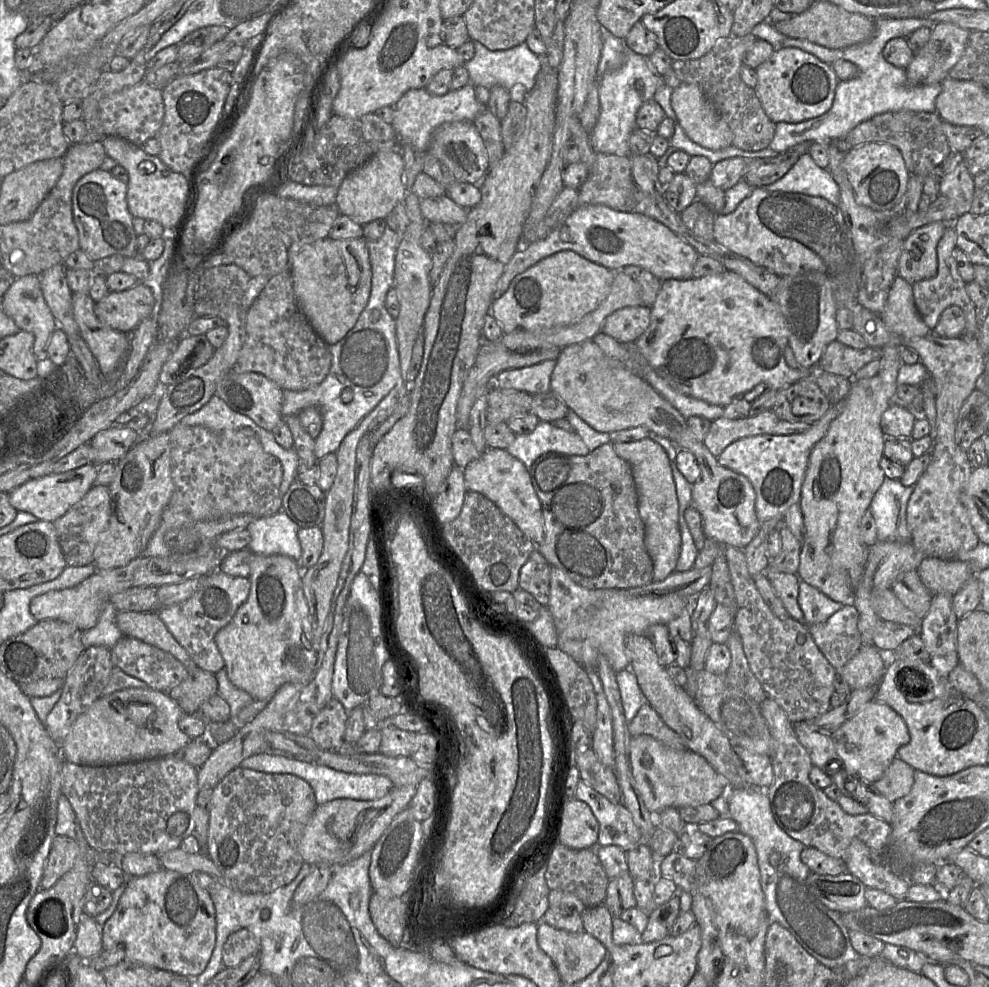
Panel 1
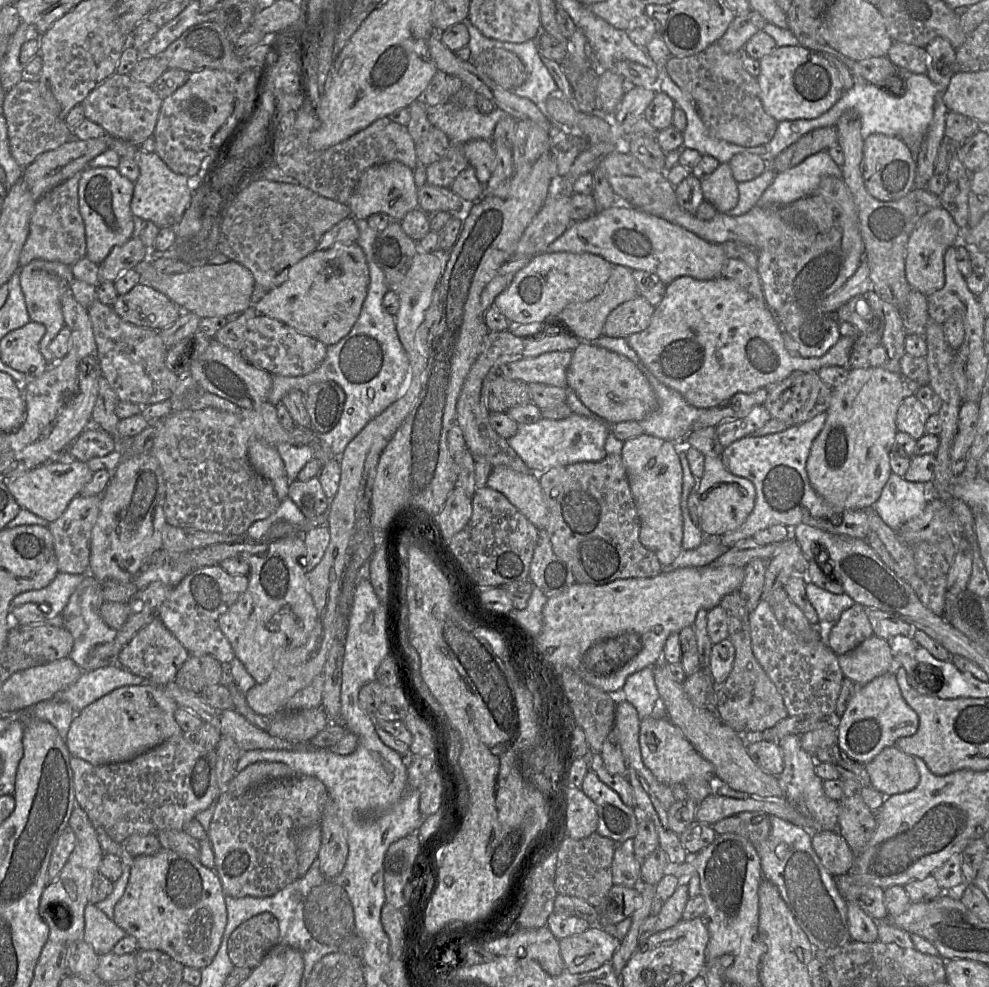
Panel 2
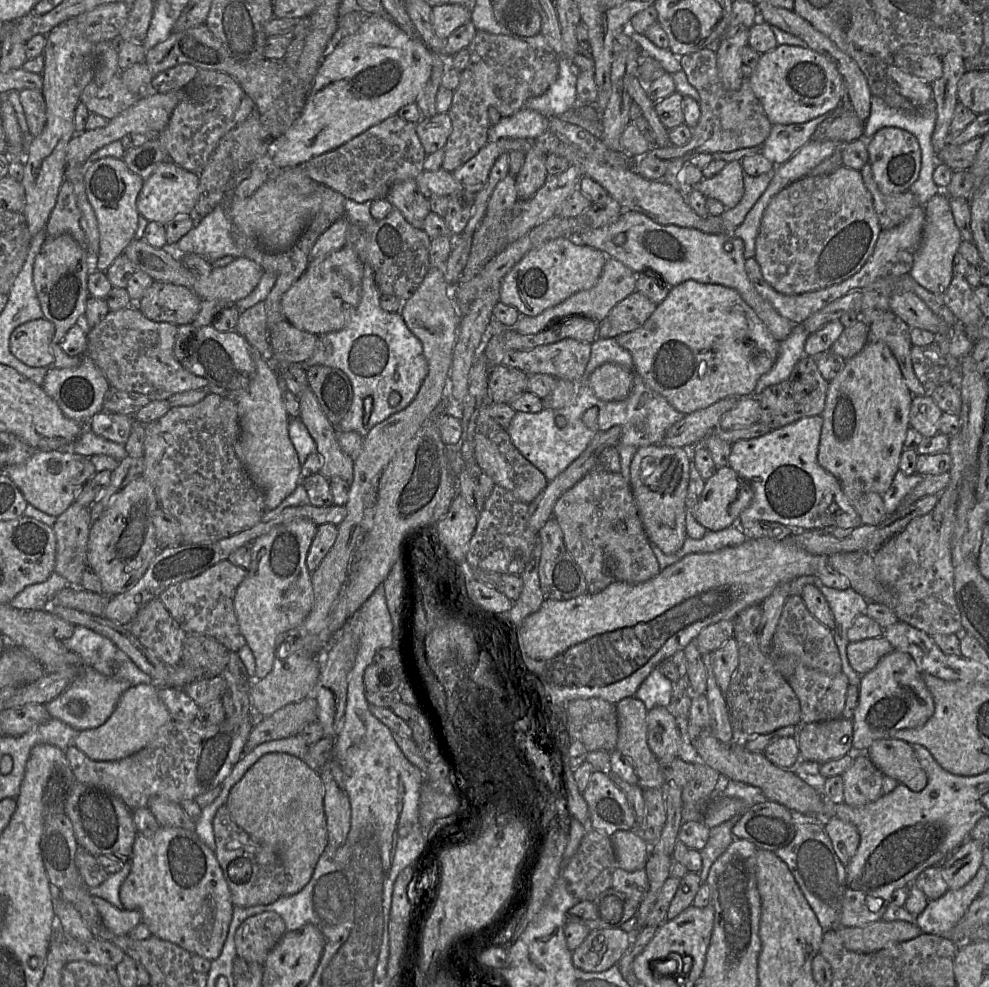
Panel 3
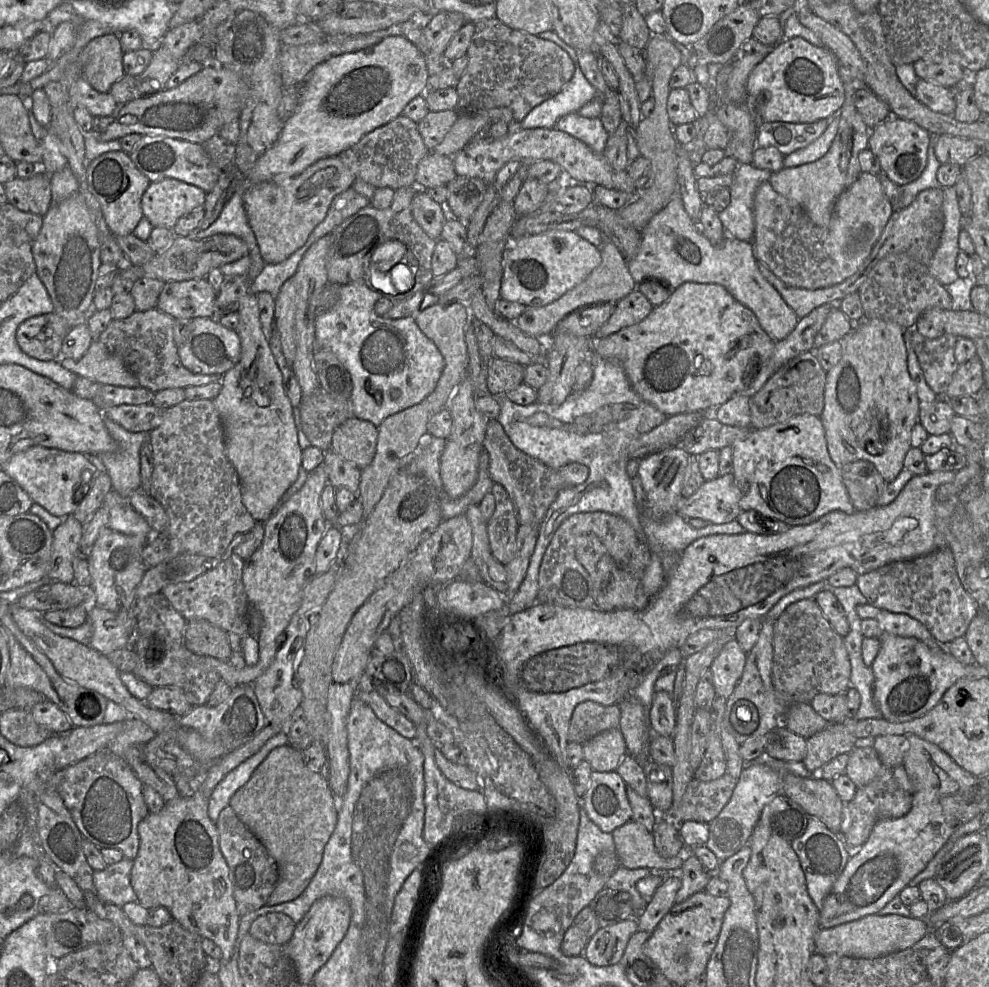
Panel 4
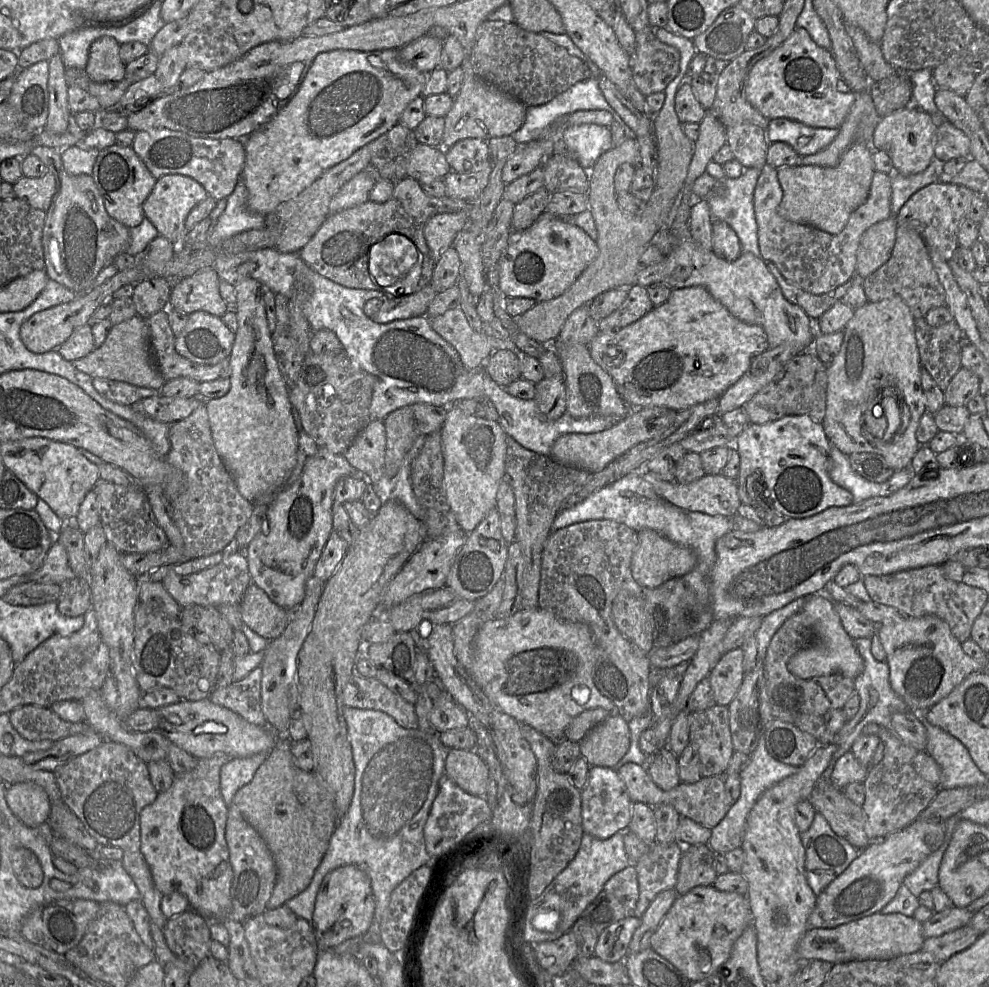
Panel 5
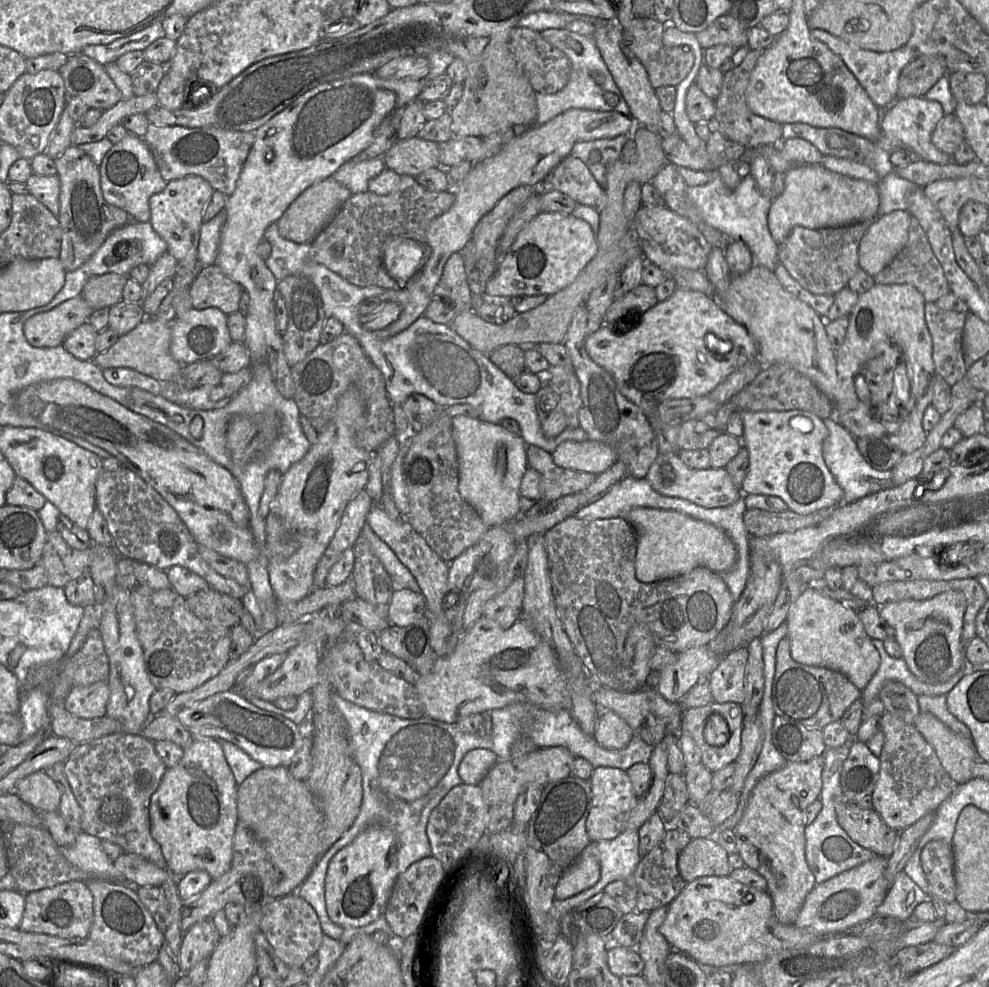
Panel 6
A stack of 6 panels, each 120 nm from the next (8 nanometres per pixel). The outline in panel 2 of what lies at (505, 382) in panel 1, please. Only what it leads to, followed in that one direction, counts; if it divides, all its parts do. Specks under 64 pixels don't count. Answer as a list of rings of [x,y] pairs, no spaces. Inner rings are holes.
[[[553,351],[536,357],[521,359],[504,364],[500,374],[510,380],[530,383],[542,383],[568,389],[567,369],[572,351]]]

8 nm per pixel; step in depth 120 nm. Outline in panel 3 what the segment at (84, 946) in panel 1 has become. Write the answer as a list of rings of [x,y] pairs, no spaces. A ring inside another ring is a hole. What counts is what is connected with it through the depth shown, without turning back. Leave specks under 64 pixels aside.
[[[93,897],[93,902],[104,925],[115,935],[127,935],[141,922],[138,911],[118,909],[98,897]]]

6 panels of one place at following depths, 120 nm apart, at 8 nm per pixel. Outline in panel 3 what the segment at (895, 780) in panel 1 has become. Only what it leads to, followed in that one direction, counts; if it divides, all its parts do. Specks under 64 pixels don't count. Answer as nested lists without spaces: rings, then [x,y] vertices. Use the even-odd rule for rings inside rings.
[[[883,738],[870,746],[867,755],[884,776],[904,784],[911,791],[918,792],[926,786],[927,776],[914,755],[913,745]]]

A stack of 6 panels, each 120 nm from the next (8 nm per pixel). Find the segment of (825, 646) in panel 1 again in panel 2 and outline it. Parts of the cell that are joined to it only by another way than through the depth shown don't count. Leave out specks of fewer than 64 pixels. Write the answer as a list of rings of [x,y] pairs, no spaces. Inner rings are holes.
[[[859,603],[845,610],[829,635],[829,648],[837,655],[850,652],[873,635],[866,609]]]

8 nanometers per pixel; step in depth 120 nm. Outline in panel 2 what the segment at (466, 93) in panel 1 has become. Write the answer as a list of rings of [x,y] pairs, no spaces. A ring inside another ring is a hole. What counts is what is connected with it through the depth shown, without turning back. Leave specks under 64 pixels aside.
[[[450,100],[436,106],[427,106],[429,122],[442,130],[451,143],[491,140],[496,124],[505,115],[507,113],[501,108],[496,107],[491,113],[483,114],[477,106],[460,107]]]

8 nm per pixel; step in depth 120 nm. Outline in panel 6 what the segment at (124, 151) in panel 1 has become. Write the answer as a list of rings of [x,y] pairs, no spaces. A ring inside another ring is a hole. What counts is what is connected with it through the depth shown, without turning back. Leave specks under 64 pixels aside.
[[[188,175],[167,182],[163,191],[149,199],[150,223],[159,236],[167,243],[168,251],[176,260],[189,269],[194,269],[198,262],[198,246],[203,212],[214,192],[211,184],[204,178]]]

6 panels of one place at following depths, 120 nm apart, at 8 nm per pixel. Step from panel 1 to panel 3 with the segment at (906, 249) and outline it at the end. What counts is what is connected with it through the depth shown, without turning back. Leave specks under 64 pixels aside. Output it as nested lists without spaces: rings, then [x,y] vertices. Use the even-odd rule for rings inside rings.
[[[940,191],[925,204],[922,238],[914,254],[913,266],[909,272],[917,283],[937,295],[942,295],[952,281],[954,276],[953,258],[963,240],[960,230],[955,224],[949,198],[945,191]]]

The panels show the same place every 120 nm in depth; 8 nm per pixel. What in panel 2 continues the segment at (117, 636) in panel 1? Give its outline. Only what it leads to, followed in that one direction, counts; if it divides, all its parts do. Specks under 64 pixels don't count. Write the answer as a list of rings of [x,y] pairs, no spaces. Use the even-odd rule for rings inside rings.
[[[87,573],[71,594],[62,612],[62,626],[71,633],[74,639],[74,644],[68,657],[82,670],[82,673],[85,672],[85,664],[90,658],[90,652],[93,647],[97,644],[112,642],[118,633],[117,630],[109,627],[100,616],[100,607],[104,602],[101,582],[91,573]]]

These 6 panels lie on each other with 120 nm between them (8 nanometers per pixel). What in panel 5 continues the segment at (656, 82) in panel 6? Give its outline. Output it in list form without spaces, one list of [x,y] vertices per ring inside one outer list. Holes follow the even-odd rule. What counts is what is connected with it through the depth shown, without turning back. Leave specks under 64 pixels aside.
[[[650,24],[634,33],[636,44],[631,55],[634,83],[644,96],[662,92],[679,73],[680,53],[661,42]]]

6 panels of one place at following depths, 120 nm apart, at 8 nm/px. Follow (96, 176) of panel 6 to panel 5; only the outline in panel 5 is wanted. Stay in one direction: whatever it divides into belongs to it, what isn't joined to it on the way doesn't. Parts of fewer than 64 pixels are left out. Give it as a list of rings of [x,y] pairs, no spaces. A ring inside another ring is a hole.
[[[43,145],[36,146],[31,154],[37,156],[56,179],[56,193],[46,212],[42,243],[44,249],[45,272],[49,279],[58,282],[74,292],[76,296],[86,294],[93,288],[99,273],[130,244],[129,228],[113,219],[106,211],[103,198],[91,175],[68,173],[61,159],[61,150]]]

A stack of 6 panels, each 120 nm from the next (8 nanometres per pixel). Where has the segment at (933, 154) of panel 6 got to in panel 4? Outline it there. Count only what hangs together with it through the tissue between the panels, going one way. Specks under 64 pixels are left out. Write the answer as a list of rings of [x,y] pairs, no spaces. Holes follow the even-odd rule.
[[[890,116],[871,130],[868,149],[878,158],[881,173],[894,184],[902,186],[915,181],[925,169],[931,136],[915,122]]]

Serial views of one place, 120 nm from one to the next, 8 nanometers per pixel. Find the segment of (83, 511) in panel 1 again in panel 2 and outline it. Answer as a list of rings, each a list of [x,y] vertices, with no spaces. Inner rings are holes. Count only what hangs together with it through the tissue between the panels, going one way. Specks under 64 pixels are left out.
[[[78,495],[71,500],[58,519],[48,524],[53,537],[58,572],[83,575],[89,573],[92,529],[99,516],[100,506],[101,496]]]

